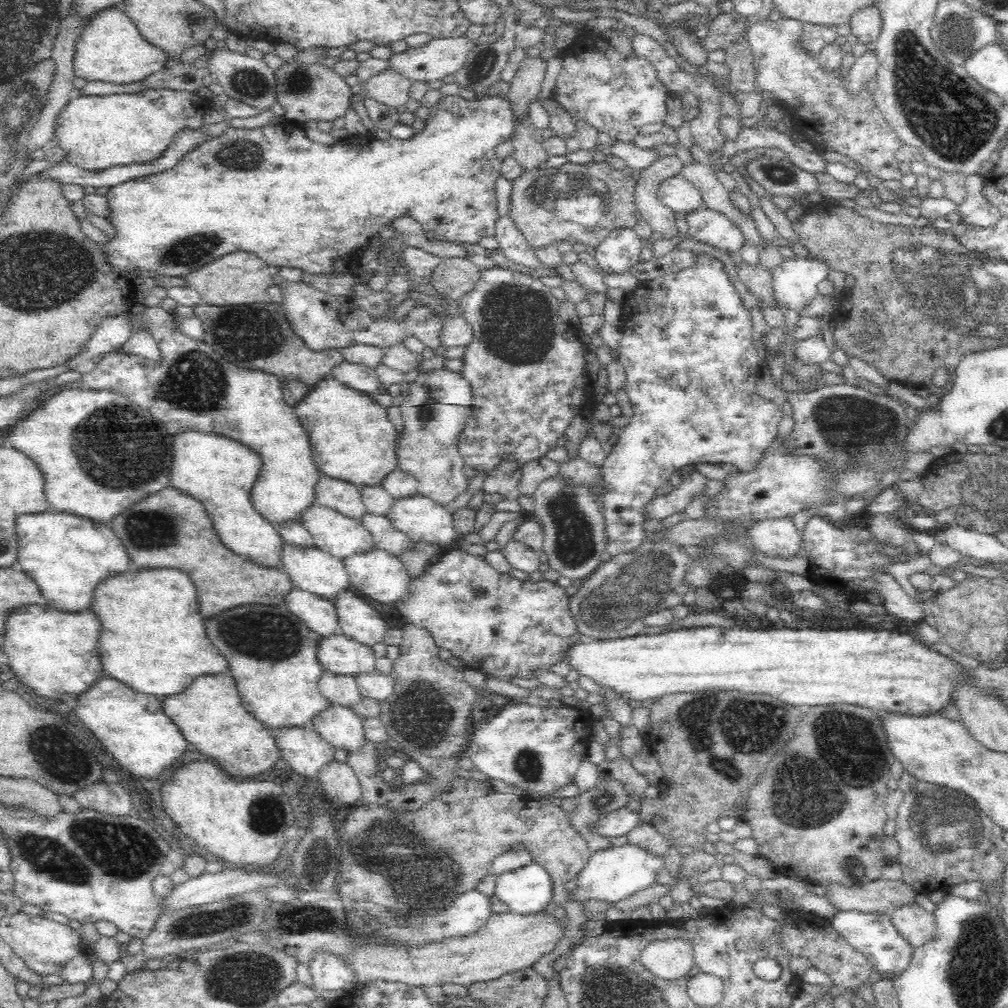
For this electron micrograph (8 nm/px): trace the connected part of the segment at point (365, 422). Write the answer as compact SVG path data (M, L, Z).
M326 378L294 409L307 430L316 464L324 476L348 482L358 489L378 488L399 466L398 433L388 421L386 409L373 396Z

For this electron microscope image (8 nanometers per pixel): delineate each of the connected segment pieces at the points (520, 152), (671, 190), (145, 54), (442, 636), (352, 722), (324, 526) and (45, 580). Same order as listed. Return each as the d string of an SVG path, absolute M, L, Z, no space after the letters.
M526 127L512 135L511 141L515 147L512 155L518 162L522 172L546 169L546 160L549 154L544 150L542 144L532 137L532 130Z
M681 174L667 178L660 185L658 199L674 213L690 215L703 206L701 191Z
M108 9L99 14L82 32L76 43L73 60L75 75L87 82L112 82L112 84L130 84L141 82L147 76L165 68L170 55L158 46L148 42L121 10Z
M457 548L432 564L419 579L410 581L408 596L397 604L397 609L407 622L426 628L437 646L452 654L452 663L481 672L486 679L512 683L516 678L530 680L553 674L555 666L566 659L576 645L586 641L578 630L570 599L556 582L518 580L510 573L498 572L485 556Z
M332 705L316 718L311 729L335 750L345 750L348 755L360 754L368 744L363 720L344 706Z
M320 504L310 507L301 523L312 535L316 548L340 560L376 549L372 533L361 521Z
M52 510L42 514L23 514L16 519L18 542L18 567L24 571L42 591L47 604L56 610L71 613L82 613L91 610L96 589L101 582L133 569L124 550L123 542L118 535L104 526L94 524L92 520L76 518L72 514L58 513Z

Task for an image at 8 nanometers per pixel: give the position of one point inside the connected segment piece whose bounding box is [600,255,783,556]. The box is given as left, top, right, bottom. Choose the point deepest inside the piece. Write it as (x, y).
(691, 366)

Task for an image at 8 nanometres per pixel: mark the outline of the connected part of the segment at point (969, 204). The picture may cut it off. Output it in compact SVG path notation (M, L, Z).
M978 173L965 175L967 198L964 204L957 206L956 211L962 223L972 223L978 228L990 229L1000 222L1001 215L983 200L982 182L983 177Z

